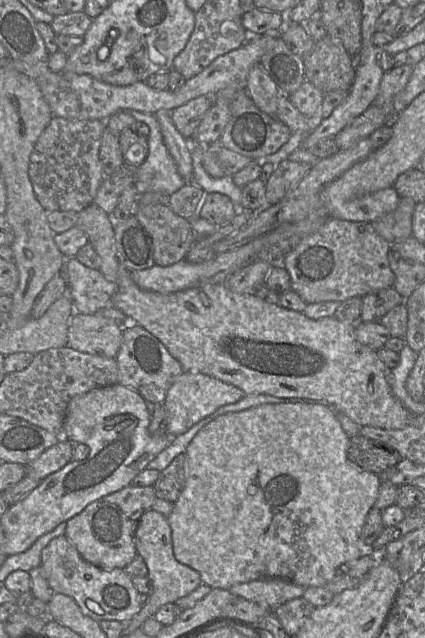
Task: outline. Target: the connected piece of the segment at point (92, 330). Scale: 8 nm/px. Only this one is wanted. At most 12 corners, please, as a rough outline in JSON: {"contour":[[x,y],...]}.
{"contour":[[75,312],[67,346],[115,359],[122,327],[99,312]]}

